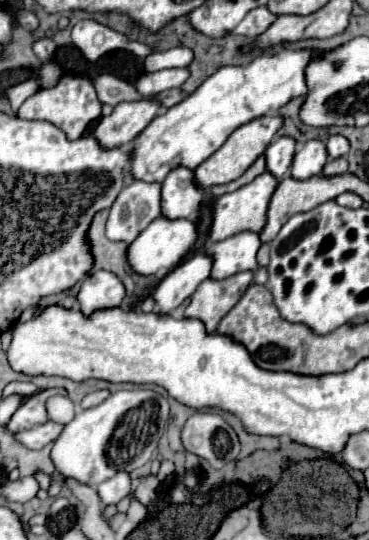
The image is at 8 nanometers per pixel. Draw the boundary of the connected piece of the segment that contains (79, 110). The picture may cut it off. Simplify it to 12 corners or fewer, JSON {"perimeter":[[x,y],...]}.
{"perimeter":[[65,74],[19,108],[19,118],[45,120],[69,140],[101,116],[87,78]]}

